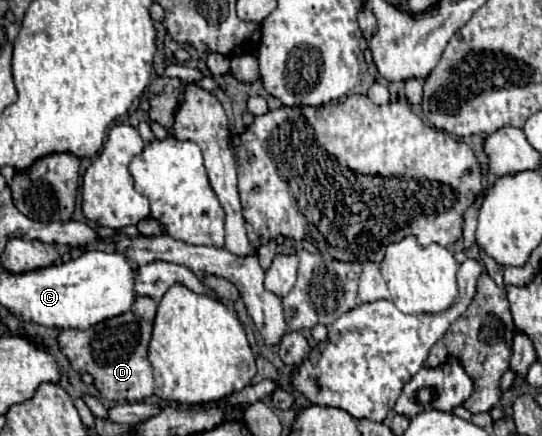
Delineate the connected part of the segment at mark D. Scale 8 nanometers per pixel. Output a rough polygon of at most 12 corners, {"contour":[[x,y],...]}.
{"contour":[[156,304],[88,330],[60,330],[76,372],[104,398],[154,392],[148,362]]}

